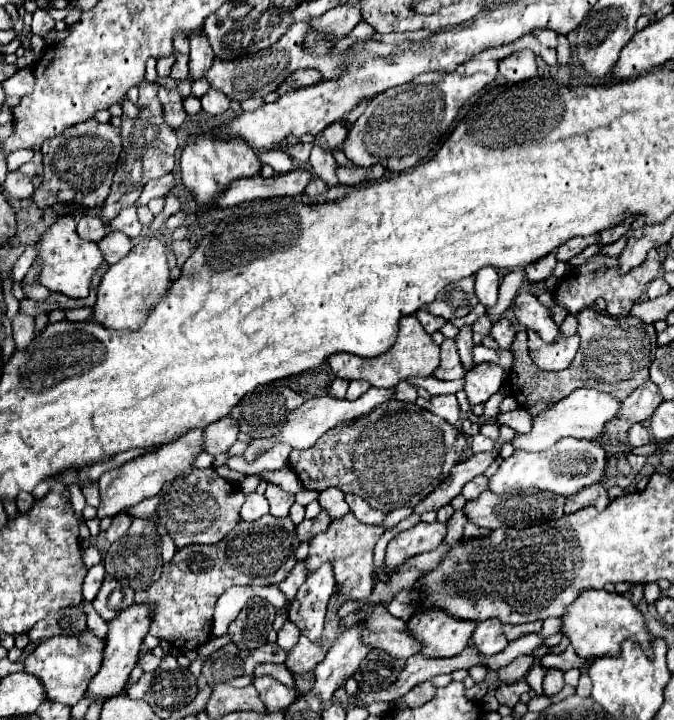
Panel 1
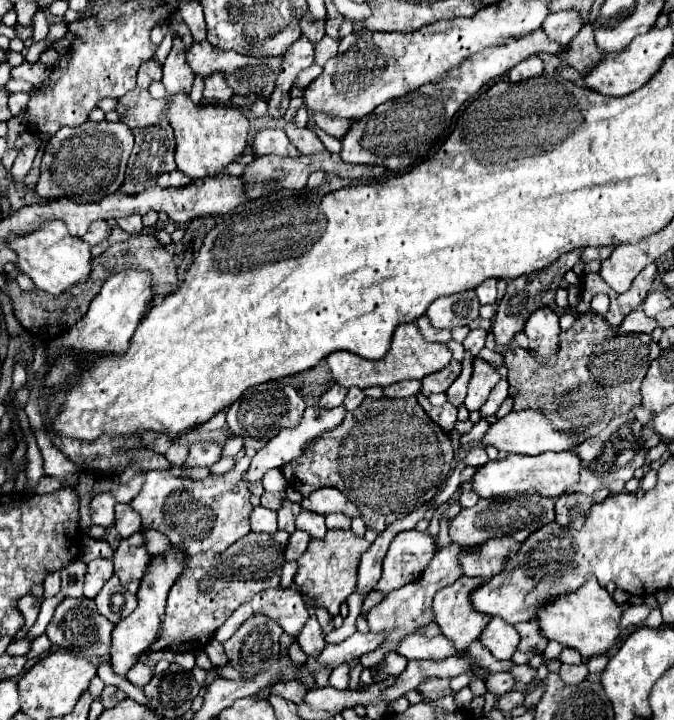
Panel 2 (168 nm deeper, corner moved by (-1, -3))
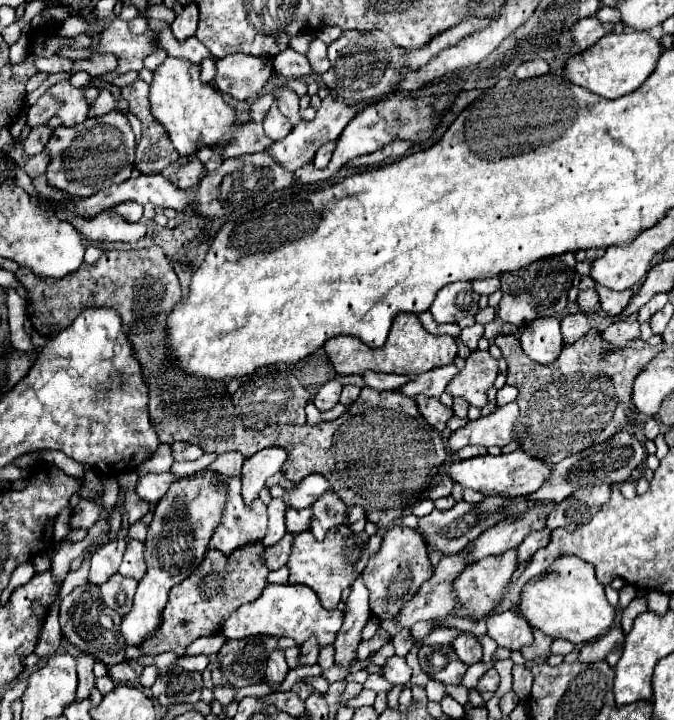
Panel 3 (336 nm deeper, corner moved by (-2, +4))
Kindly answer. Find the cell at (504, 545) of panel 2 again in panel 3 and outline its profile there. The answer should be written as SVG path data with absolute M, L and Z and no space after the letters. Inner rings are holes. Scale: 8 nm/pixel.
M550 529L528 533L526 539L518 545L518 565L522 565L526 559L530 559L530 555L534 555L534 551L546 547L548 541L550 541Z

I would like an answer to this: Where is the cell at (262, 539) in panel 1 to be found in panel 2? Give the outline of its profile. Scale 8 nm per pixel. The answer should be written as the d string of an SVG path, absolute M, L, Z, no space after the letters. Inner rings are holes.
M283 530L275 534L249 532L221 554L187 556L185 570L169 592L165 620L157 640L151 644L151 650L203 650L211 642L215 630L225 622L225 618L229 618L229 614L233 614L233 610L237 610L237 606L249 602L257 592L279 584L287 538L289 534Z

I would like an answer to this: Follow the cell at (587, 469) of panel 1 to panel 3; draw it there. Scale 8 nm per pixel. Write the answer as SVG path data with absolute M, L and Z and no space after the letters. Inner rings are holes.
M518 447L516 451L508 453L508 455L478 455L466 461L458 461L450 467L448 475L458 481L462 487L470 487L474 491L480 491L482 495L530 495L534 491L538 491L542 487L542 483L546 483L550 479L550 471L552 471L552 463L538 459L534 455L530 455L528 451L524 451L522 447Z

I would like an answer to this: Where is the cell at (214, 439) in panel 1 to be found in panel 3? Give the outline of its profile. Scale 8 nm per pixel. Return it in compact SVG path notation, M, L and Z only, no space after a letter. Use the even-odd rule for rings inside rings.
M174 443L172 445L174 461L194 461L202 455L204 455L204 451L198 445L192 445L192 443Z

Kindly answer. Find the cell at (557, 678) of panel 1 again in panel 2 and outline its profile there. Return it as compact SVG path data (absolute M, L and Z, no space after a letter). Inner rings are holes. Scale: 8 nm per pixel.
M581 662L581 664L577 664L577 666L573 666L573 664L563 664L559 674L561 674L561 678L563 678L565 684L579 684L579 682L583 682L583 680L587 678L587 674L589 674L587 662Z

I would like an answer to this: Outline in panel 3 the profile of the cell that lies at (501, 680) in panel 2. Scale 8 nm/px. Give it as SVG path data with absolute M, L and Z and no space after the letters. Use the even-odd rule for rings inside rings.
M490 669L490 671L486 671L484 673L484 677L478 681L478 685L476 685L476 691L496 691L498 689L498 683L500 683L500 675L494 671L494 669Z

